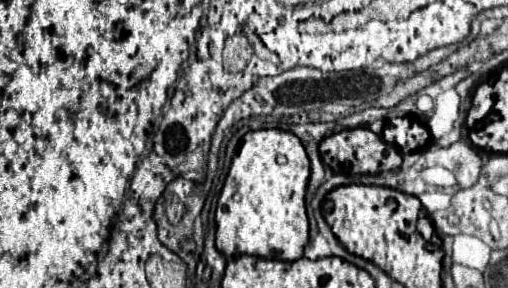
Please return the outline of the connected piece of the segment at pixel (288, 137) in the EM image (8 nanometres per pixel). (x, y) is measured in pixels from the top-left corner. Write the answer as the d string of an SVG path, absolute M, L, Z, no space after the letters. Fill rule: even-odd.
M279 128L247 132L219 196L215 212L217 250L225 256L251 254L285 262L303 258L303 248L309 242L305 212L309 174L307 152L293 132ZM281 156L285 164L279 164Z

